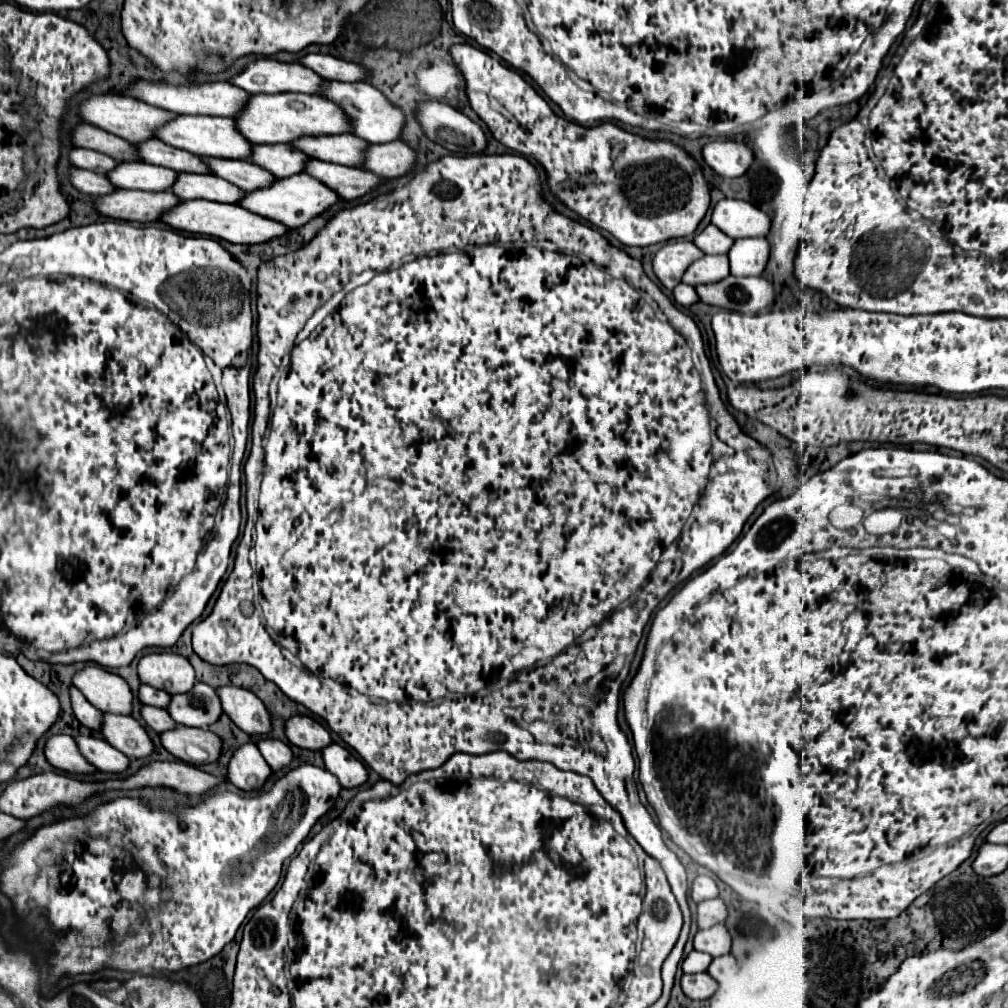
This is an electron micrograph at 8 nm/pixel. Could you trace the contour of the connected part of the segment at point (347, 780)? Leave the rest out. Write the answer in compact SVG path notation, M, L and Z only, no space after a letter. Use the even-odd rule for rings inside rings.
M330 744L322 748L322 758L326 764L326 770L332 772L342 788L358 788L368 780L368 772L360 760L356 760L344 746Z

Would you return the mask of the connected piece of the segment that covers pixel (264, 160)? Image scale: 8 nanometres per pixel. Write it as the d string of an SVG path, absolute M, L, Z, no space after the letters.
M252 144L250 160L256 166L266 168L276 178L284 178L302 172L300 168L304 168L304 160L308 160L308 156L296 148L288 148L288 144Z

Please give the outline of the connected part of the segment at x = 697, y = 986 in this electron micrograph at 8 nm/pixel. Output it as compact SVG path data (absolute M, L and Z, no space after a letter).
M684 974L682 976L682 990L692 1000L706 1000L710 998L718 988L718 982L712 980L710 974Z

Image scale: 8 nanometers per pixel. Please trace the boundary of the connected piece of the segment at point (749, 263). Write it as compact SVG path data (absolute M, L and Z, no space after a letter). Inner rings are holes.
M766 236L738 238L730 252L730 272L732 276L760 276L768 262L770 244Z

